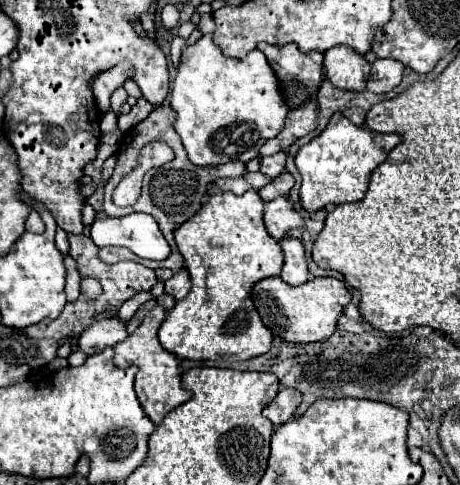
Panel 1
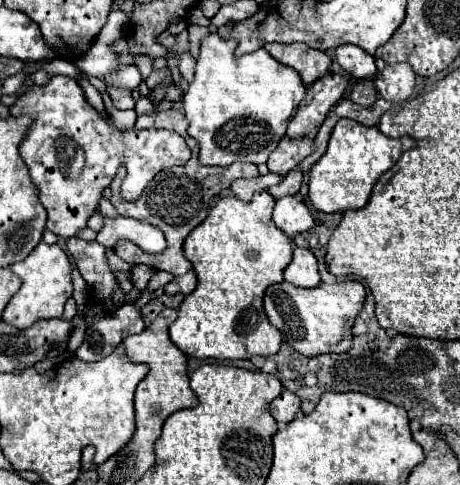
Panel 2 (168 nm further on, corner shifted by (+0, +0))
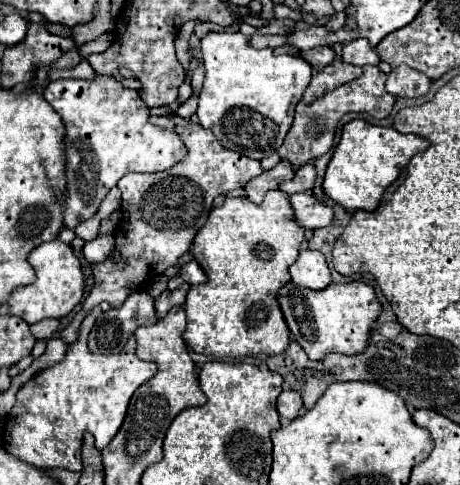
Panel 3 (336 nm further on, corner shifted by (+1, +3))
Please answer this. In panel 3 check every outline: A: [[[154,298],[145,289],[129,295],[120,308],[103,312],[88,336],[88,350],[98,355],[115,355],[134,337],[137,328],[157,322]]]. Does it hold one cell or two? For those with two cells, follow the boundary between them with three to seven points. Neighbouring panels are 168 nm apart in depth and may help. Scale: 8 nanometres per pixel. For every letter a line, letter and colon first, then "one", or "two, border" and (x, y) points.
A: one

